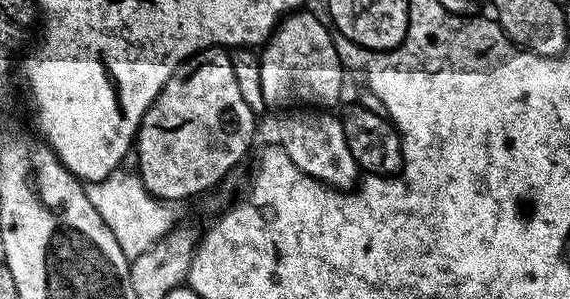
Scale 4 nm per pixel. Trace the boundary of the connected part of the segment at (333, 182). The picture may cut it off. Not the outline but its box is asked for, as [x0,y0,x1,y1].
[275,108,359,192]

